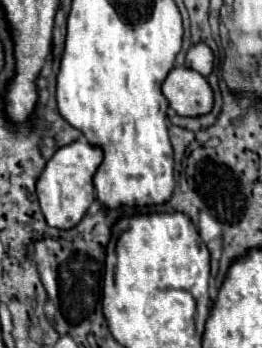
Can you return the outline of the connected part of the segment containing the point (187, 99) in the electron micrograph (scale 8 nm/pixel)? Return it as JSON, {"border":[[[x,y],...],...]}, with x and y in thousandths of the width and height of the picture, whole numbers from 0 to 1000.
{"border":[[[676,193],[622,233],[622,273],[645,307],[698,336],[782,330],[813,307],[813,261],[790,227],[714,193]]]}

